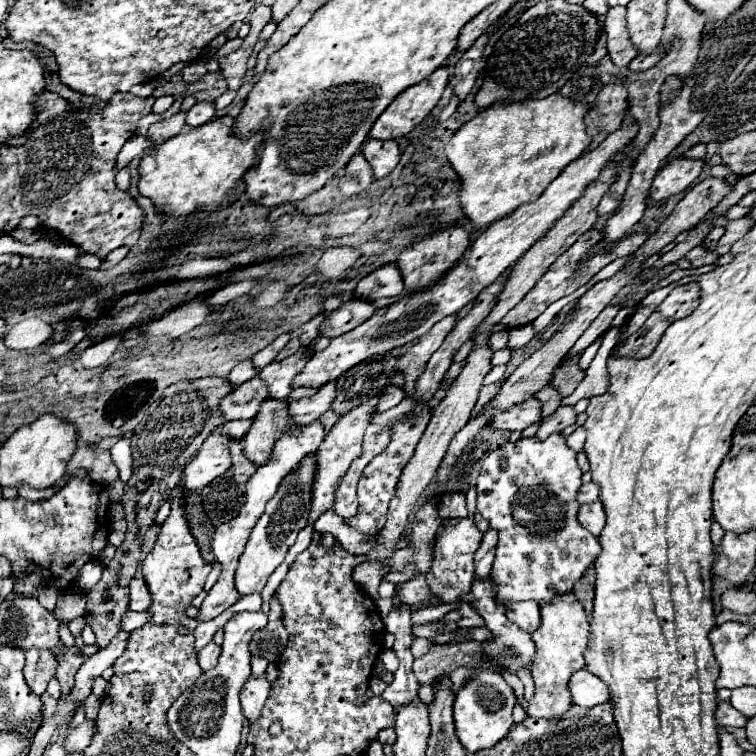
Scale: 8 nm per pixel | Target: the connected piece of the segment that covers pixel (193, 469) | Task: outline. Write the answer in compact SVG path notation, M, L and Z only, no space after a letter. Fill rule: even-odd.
M210 435L202 445L200 453L194 457L194 461L184 467L182 487L188 491L196 491L206 487L212 479L224 475L224 471L232 467L228 451L230 441L230 435Z

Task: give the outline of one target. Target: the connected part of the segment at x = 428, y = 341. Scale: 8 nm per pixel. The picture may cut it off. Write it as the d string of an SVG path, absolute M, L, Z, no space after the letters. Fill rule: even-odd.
M454 315L444 317L428 333L424 333L416 345L412 345L404 355L400 355L396 359L396 371L400 371L404 375L402 389L404 389L406 397L410 397L412 391L416 391L416 377L420 377L420 373L424 371L424 365L428 363L432 353L440 347L440 343L446 339L446 335L456 325L456 321L458 321L458 317L454 317Z

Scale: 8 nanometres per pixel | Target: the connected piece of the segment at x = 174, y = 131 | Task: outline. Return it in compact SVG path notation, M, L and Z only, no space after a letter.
M180 111L178 115L152 125L148 129L148 135L146 137L150 139L150 145L160 145L162 141L166 141L166 139L176 137L178 133L182 133L184 127L186 127L186 115Z

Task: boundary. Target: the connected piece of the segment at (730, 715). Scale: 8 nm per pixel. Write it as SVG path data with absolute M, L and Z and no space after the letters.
M720 701L718 703L716 721L722 727L744 727L748 723L748 719L740 711L736 711L730 703L726 703L726 701Z

